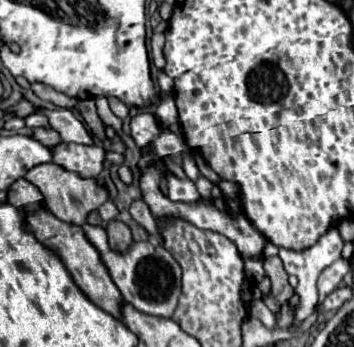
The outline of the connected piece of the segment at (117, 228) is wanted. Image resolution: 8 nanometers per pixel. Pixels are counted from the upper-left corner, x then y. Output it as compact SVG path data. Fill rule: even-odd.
M109 221L109 225L107 225L107 235L109 235L109 245L111 245L111 249L115 249L115 251L127 251L129 249L129 245L133 243L133 239L131 239L131 231L129 231L129 227L123 223L123 221Z

